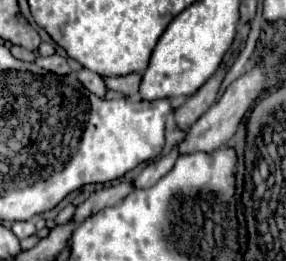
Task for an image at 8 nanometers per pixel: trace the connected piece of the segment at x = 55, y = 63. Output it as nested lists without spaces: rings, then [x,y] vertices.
[[[60,55],[38,57],[38,59],[36,59],[36,65],[42,67],[42,69],[46,69],[46,71],[52,71],[52,73],[56,73],[56,75],[68,75],[68,73],[70,73],[70,67],[68,67],[66,59],[60,57]]]

